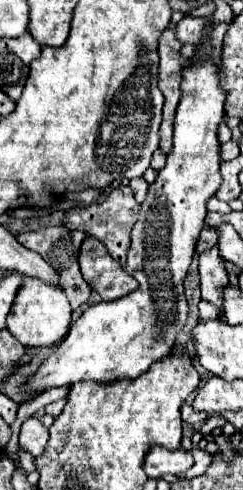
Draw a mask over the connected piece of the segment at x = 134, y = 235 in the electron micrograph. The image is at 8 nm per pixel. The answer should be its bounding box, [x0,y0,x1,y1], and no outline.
[21,30,227,398]

